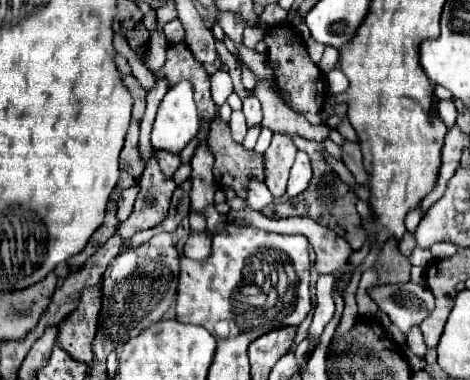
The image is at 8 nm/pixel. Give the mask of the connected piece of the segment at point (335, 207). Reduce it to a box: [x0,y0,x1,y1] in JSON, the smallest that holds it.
[262,137,366,249]

